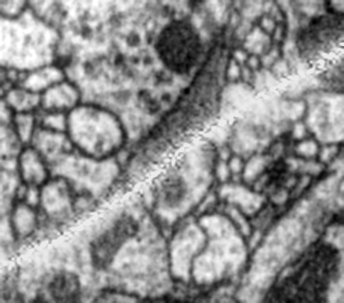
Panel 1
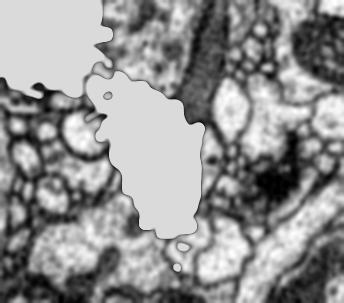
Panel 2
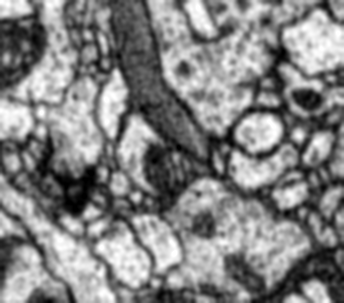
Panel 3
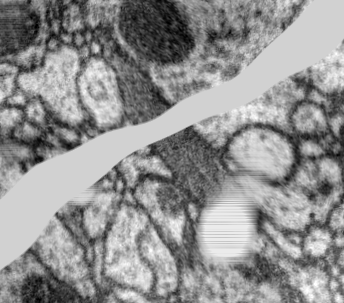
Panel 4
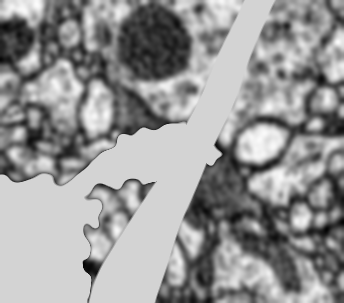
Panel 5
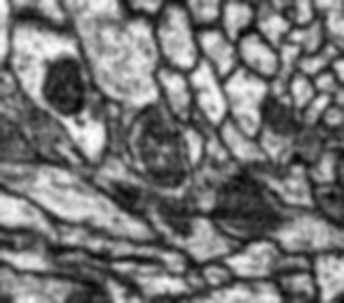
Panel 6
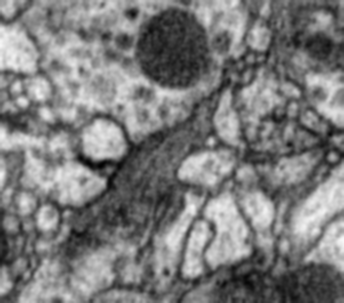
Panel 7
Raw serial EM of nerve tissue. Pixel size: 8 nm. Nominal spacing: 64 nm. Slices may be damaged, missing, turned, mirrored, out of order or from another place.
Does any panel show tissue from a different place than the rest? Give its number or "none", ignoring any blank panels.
6

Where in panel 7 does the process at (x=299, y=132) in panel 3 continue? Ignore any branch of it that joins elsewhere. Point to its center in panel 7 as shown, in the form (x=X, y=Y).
(x=43, y=113)

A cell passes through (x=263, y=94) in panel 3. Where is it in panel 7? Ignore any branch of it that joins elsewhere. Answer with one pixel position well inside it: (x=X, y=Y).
(x=37, y=88)

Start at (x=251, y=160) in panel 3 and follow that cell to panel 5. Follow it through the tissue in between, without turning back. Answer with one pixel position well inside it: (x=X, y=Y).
(x=301, y=167)

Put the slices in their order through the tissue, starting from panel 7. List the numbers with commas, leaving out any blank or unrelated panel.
7, 5, 4, 1, 2, 3

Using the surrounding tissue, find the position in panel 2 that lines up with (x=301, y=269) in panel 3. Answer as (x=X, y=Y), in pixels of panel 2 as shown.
(x=42, y=269)

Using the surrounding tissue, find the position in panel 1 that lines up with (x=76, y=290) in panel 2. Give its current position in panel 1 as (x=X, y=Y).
(x=70, y=293)

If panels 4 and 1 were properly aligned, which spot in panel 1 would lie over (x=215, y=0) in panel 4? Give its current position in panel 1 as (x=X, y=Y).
(x=130, y=1)

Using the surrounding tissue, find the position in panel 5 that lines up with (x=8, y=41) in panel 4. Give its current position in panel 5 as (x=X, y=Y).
(x=5, y=55)

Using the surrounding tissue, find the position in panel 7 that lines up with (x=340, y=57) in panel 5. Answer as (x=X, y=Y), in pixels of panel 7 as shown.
(x=20, y=51)

